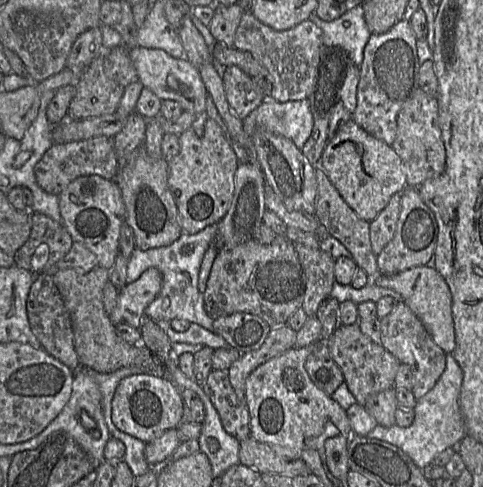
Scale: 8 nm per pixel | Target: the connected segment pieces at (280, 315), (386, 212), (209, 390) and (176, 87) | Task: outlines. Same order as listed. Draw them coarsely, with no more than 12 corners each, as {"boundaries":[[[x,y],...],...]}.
{"boundaries":[[[294,242],[221,246],[203,292],[216,319],[271,328],[302,307]],[[400,193],[370,222],[372,251],[392,240],[400,213]],[[212,369],[202,387],[224,429],[239,441],[251,436],[245,395],[228,369]],[[156,48],[129,56],[139,81],[162,101],[206,115],[199,69]]]}

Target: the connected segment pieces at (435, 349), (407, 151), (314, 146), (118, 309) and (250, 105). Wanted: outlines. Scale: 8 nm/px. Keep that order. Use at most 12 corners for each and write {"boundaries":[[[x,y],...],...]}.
{"boundaries":[[[406,303],[380,319],[381,344],[411,367],[418,400],[446,353]],[[418,88],[391,145],[407,186],[445,170],[436,98]],[[323,46],[308,97],[313,128],[301,149],[314,167],[329,141],[328,127],[348,69],[340,47]],[[150,267],[118,294],[114,325],[139,329],[145,308],[162,287]],[[221,68],[228,104],[245,119],[264,100],[240,68]]]}

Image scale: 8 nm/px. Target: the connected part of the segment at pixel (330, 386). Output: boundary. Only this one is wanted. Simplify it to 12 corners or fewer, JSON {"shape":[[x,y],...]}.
{"shape":[[319,340],[306,358],[311,380],[332,395],[345,379],[328,342]]}

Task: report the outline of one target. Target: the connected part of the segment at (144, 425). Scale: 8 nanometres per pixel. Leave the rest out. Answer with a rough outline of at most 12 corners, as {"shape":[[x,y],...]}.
{"shape":[[153,374],[118,384],[114,425],[144,443],[183,420],[181,390]]}

